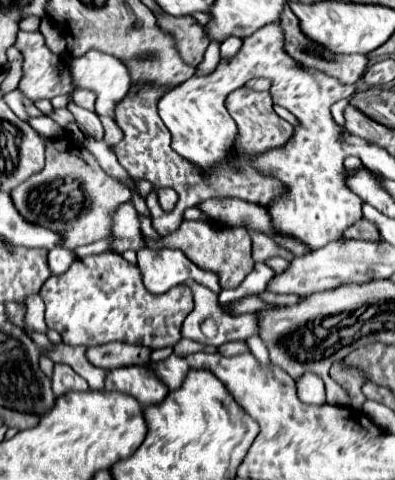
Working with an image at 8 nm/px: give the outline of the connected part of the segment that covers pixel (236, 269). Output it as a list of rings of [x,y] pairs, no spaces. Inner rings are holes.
[[[182,222],[182,226],[164,236],[160,242],[154,242],[150,238],[146,238],[146,244],[150,248],[178,248],[182,250],[188,260],[192,260],[196,266],[200,266],[202,270],[214,272],[220,280],[222,288],[236,288],[240,286],[240,282],[246,278],[246,274],[252,272],[254,268],[254,260],[252,260],[252,242],[246,230],[226,230],[220,228],[216,224],[206,224],[206,222]]]

